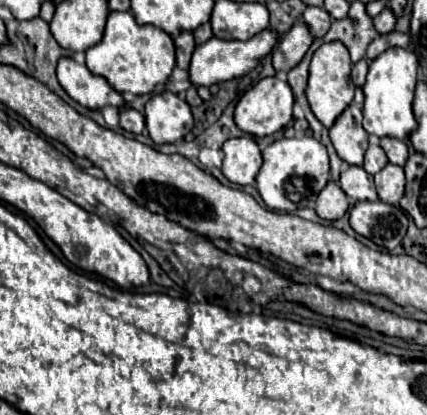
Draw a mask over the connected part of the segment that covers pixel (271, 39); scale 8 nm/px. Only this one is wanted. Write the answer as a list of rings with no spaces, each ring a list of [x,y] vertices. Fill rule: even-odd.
[[[265,29],[265,31],[257,33],[255,37],[251,37],[247,41],[223,41],[223,39],[211,37],[209,41],[197,45],[197,49],[193,51],[193,57],[191,57],[191,63],[189,63],[189,69],[187,69],[189,71],[189,81],[195,87],[201,87],[201,85],[209,87],[213,83],[223,83],[223,81],[241,77],[241,75],[249,73],[251,69],[255,69],[257,63],[267,53],[271,53],[275,43],[277,43],[277,35],[271,29]]]

